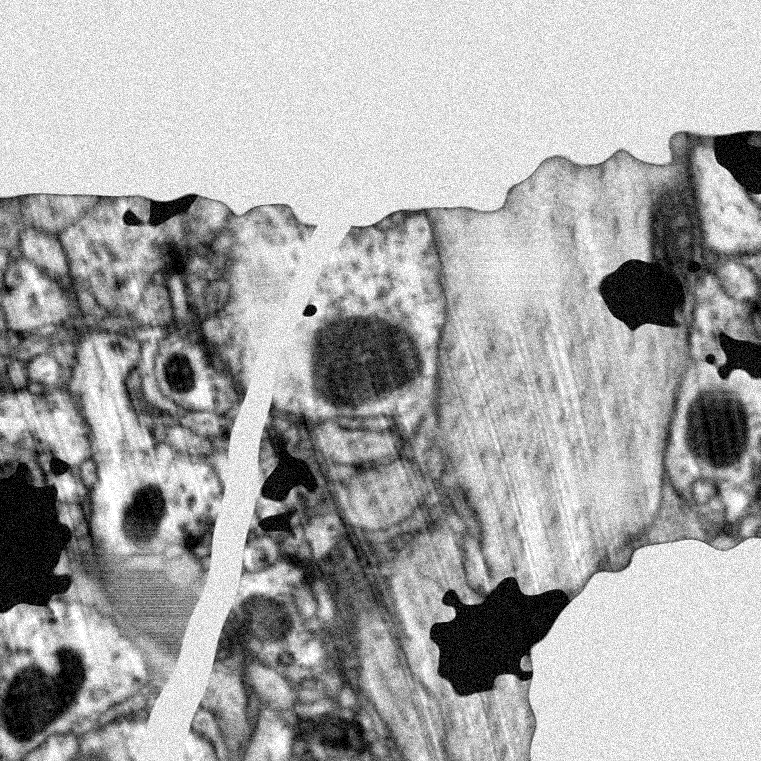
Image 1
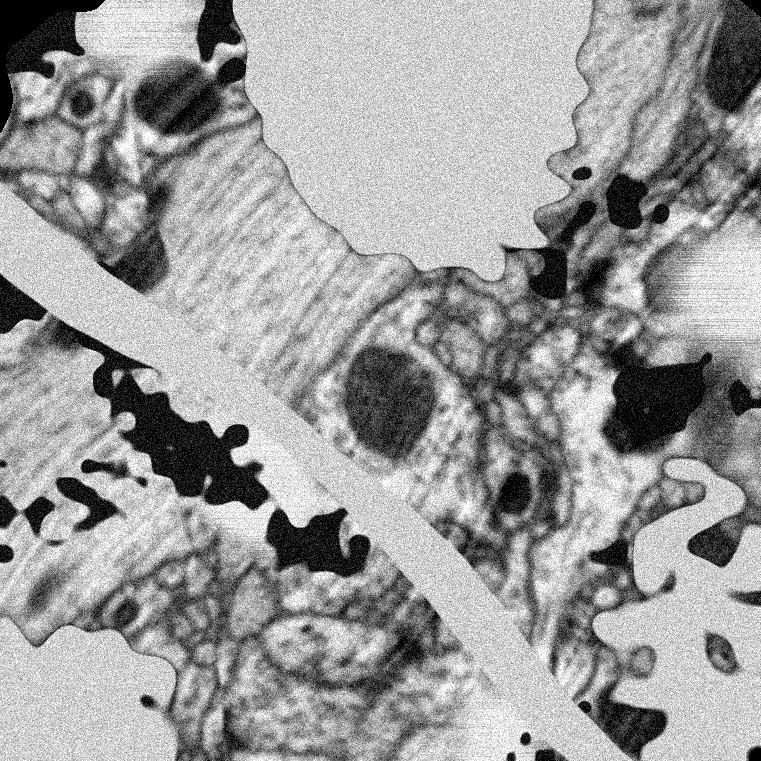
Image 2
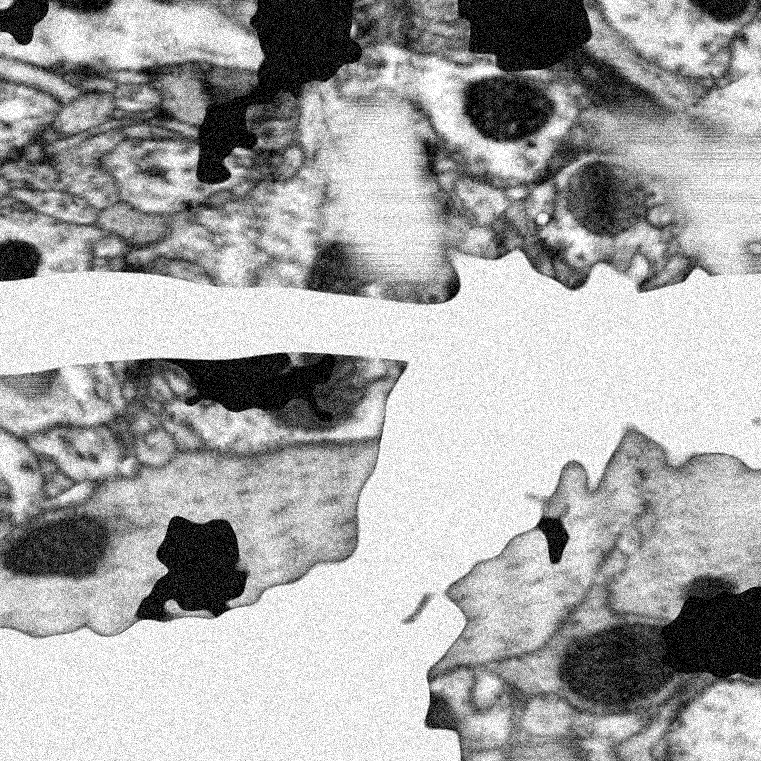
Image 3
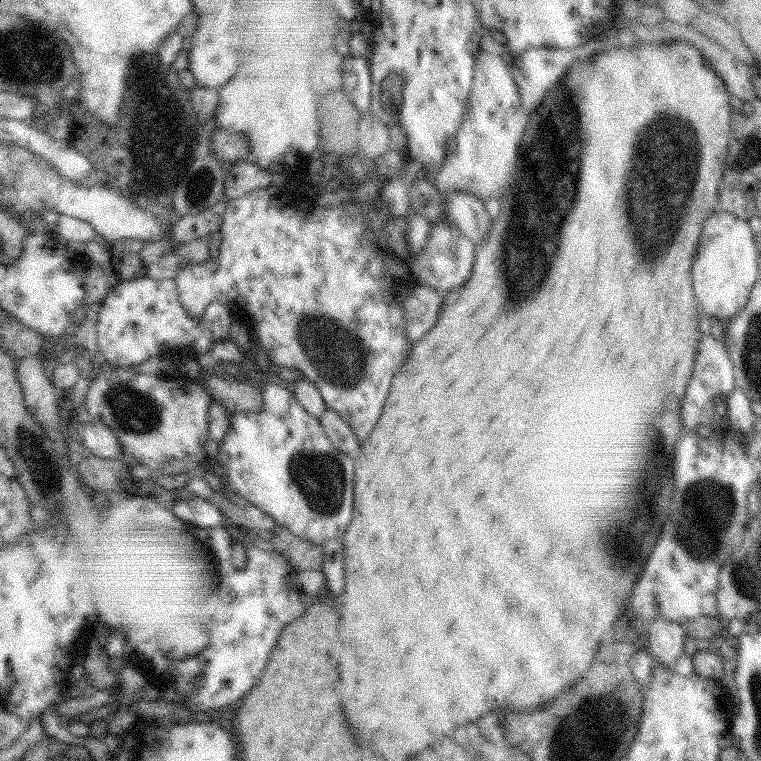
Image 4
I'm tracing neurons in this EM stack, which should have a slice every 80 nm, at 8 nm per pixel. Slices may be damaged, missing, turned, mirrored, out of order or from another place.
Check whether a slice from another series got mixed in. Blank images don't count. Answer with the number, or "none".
none

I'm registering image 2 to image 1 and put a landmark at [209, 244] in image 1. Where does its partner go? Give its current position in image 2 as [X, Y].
[372, 622]

